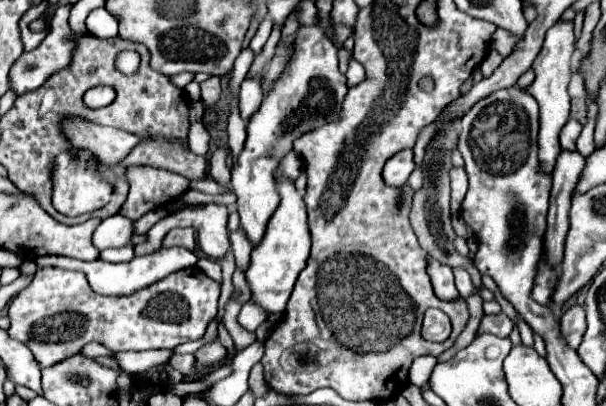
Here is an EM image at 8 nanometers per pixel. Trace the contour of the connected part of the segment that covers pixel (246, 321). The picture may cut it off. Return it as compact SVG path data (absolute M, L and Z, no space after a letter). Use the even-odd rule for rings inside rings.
M252 299L242 305L242 311L240 311L240 315L238 315L238 323L240 323L242 327L246 327L248 331L256 331L256 327L258 327L260 323L264 323L266 319L268 319L266 309L262 309L262 307L260 307L258 303L254 303Z

